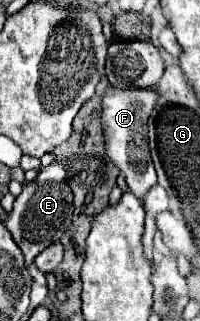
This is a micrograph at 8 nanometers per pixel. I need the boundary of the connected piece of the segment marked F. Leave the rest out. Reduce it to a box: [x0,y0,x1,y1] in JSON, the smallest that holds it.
[101,87,159,197]

